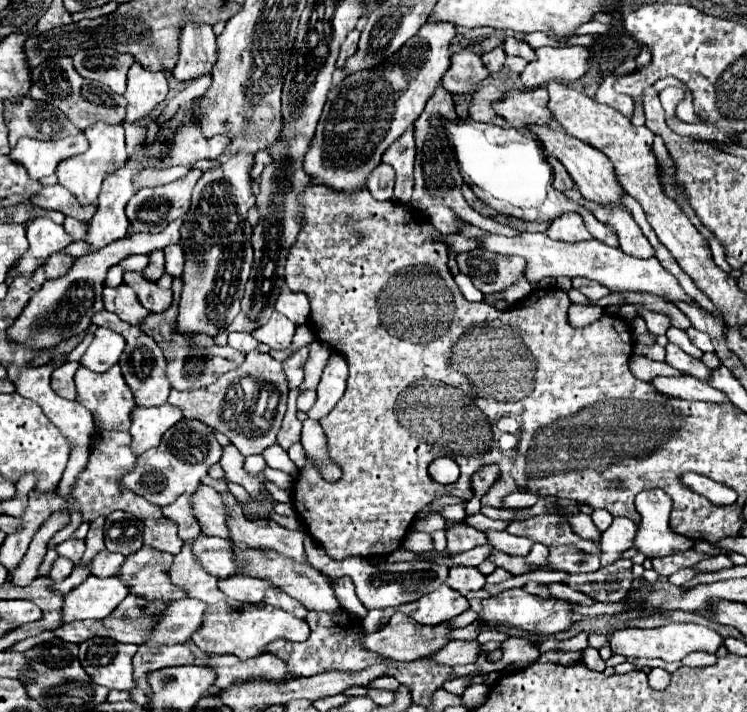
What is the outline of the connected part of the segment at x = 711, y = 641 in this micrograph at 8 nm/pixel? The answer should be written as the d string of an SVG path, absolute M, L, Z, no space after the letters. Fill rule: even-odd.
M668 623L656 629L622 629L612 635L608 635L610 647L614 655L624 657L658 657L664 661L682 661L692 651L706 651L716 653L718 647L724 643L722 635L718 635L714 629L696 625L696 623Z

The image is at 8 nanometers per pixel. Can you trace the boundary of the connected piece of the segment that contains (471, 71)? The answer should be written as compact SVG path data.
M464 47L458 53L452 53L452 63L446 75L442 77L442 87L454 93L470 93L476 87L476 83L480 83L486 77L488 71L482 59Z

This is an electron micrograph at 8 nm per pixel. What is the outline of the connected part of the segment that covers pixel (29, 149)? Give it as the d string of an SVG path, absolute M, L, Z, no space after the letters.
M84 133L76 137L64 137L58 141L36 141L36 139L20 139L16 147L10 151L10 159L22 165L28 171L28 177L42 179L52 175L60 161L80 155L88 149L88 141Z

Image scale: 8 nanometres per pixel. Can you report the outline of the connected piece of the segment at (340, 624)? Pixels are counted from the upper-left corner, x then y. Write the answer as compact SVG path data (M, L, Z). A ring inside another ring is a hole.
M310 611L306 617L306 623L310 623L310 637L304 643L292 643L292 641L274 641L268 647L268 653L278 655L288 663L288 671L294 677L308 677L318 675L324 671L362 671L372 663L380 661L380 655L366 651L360 645L362 637L362 625L360 617L348 615L346 611L324 615Z

